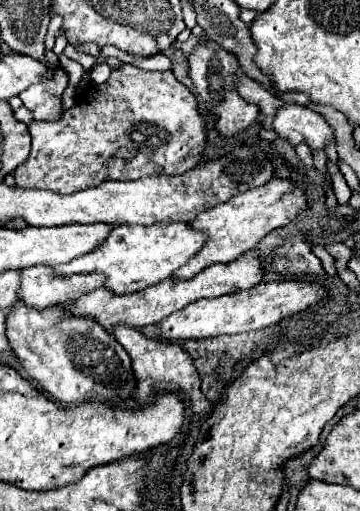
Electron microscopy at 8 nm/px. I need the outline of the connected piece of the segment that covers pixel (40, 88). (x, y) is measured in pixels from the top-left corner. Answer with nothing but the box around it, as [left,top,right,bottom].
[19,69,69,121]

